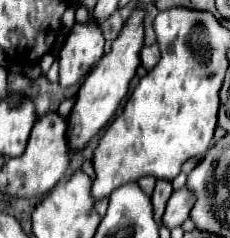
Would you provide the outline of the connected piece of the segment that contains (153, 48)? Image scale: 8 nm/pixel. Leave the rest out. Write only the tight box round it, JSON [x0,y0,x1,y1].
[140,45,158,71]

